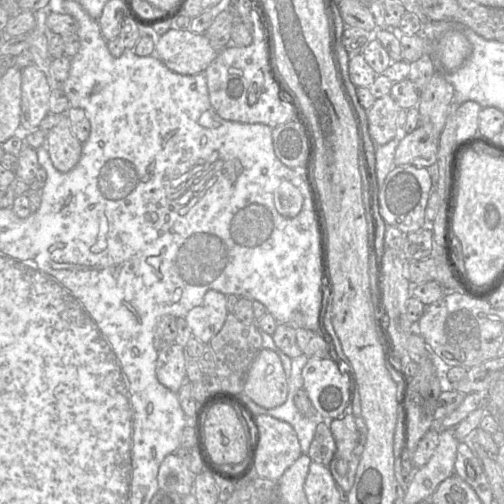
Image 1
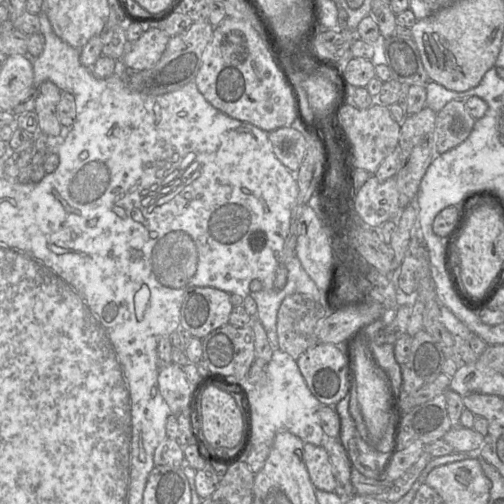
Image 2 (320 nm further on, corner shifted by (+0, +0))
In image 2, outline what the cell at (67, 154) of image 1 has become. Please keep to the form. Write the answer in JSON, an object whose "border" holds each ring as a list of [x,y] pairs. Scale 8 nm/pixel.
{"border":[[[49,80],[38,87],[35,112],[39,120],[39,131],[50,139],[61,139],[65,132],[57,117],[60,94],[61,90]]]}

